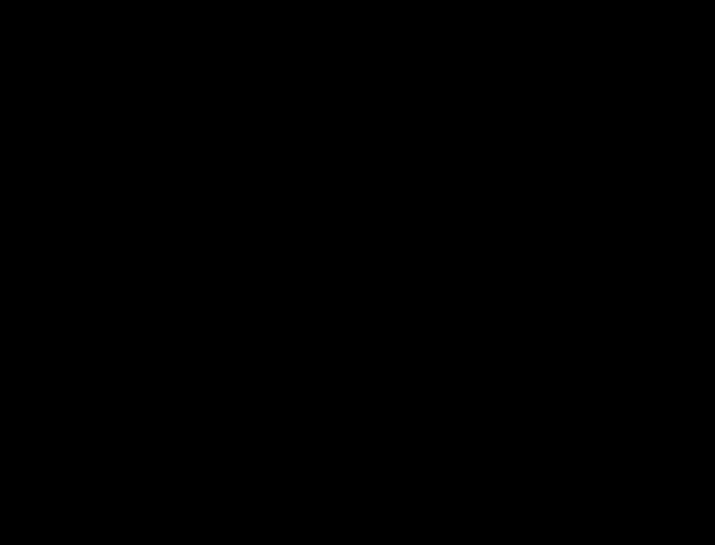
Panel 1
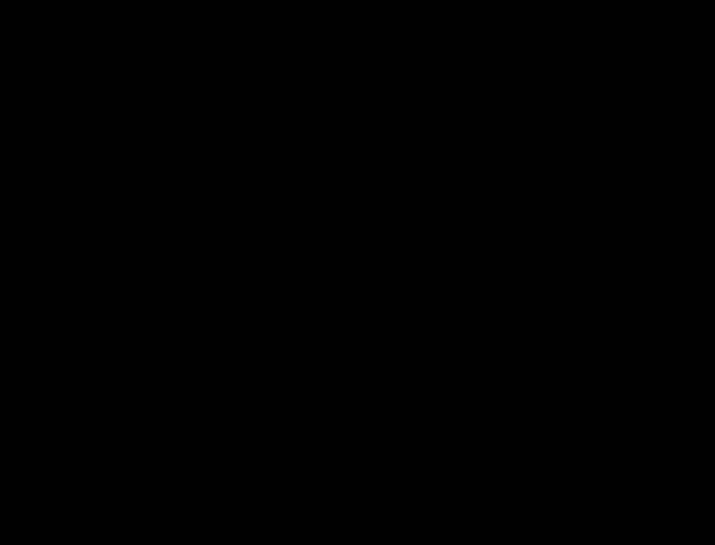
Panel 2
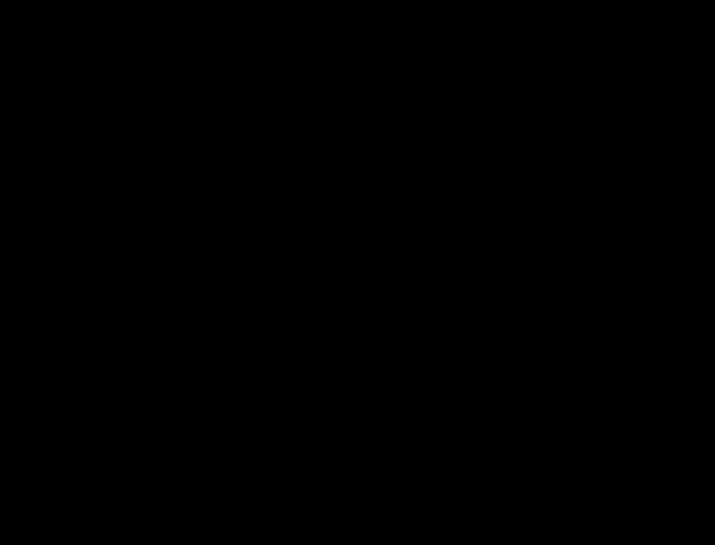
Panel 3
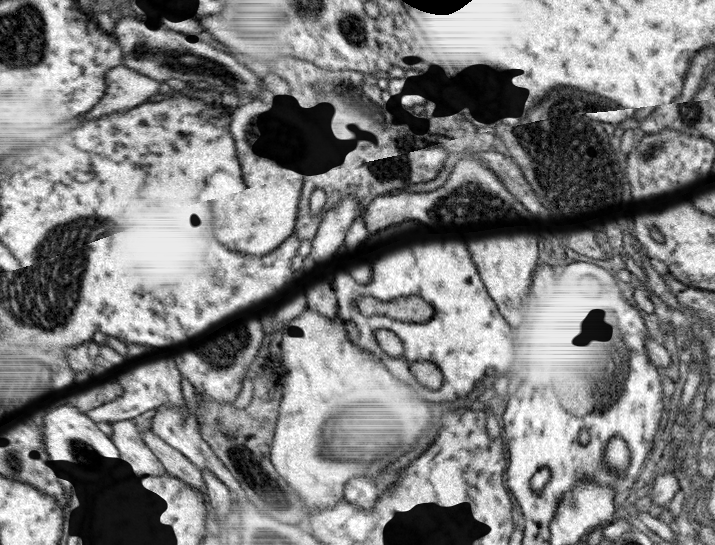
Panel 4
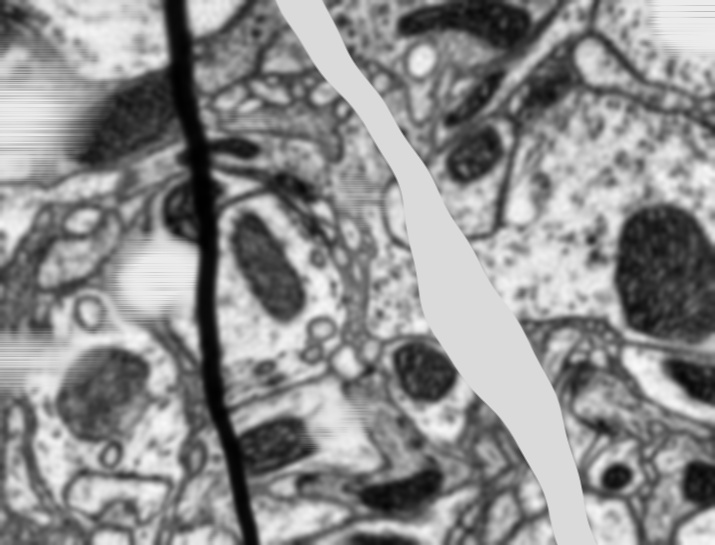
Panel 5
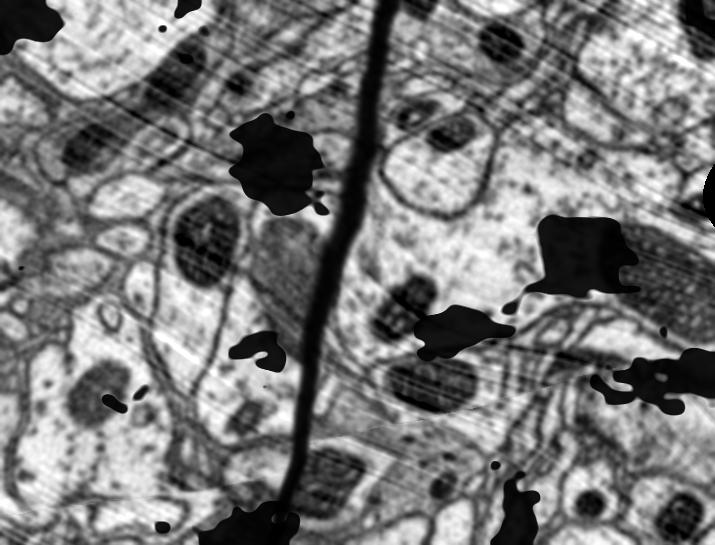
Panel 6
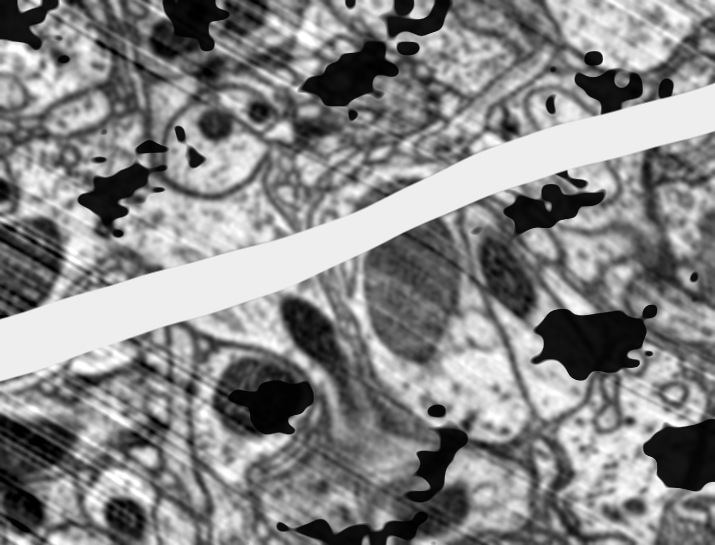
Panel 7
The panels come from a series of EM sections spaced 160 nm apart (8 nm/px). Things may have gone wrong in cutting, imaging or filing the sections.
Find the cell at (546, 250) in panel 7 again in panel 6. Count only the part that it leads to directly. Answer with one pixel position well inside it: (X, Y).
(125, 241)

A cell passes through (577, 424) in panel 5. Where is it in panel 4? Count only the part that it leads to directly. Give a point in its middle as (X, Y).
(137, 457)

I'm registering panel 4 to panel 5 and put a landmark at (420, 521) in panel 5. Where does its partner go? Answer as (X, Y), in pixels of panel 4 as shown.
(256, 509)

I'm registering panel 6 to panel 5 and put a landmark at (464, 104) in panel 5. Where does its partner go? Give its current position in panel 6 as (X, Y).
(440, 91)

